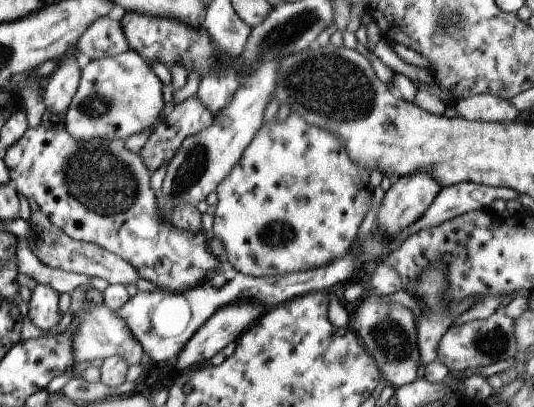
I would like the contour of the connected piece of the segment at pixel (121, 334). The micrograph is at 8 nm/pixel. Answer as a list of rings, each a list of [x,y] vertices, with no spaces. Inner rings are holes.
[[[80,287],[72,291],[70,295],[71,307],[69,307],[69,312],[73,315],[73,319],[77,319],[77,329],[71,335],[71,349],[73,349],[75,365],[96,359],[105,360],[113,355],[123,357],[129,366],[141,362],[144,353],[141,343],[135,340],[135,335],[127,329],[125,321],[117,315],[117,311],[109,309],[104,302],[101,305],[89,305],[87,291],[81,290]],[[87,305],[89,305],[89,311],[85,311]]]

